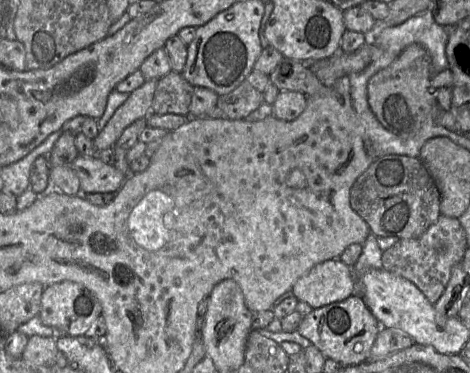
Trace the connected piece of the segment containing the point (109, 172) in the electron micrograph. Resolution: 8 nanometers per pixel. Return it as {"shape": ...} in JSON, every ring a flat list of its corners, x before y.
{"shape":[[78,156,71,164,80,181,81,194,116,193,127,177,114,165,108,165,97,156]]}

